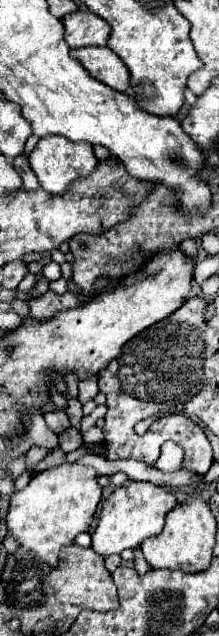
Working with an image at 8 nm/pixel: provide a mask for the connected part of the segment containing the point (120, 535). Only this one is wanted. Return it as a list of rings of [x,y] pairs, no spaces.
[[[128,481],[126,485],[118,487],[100,509],[98,527],[92,533],[92,549],[96,553],[112,555],[122,553],[124,549],[136,549],[146,537],[158,535],[164,529],[164,517],[178,505],[178,499],[162,485],[150,481]]]

